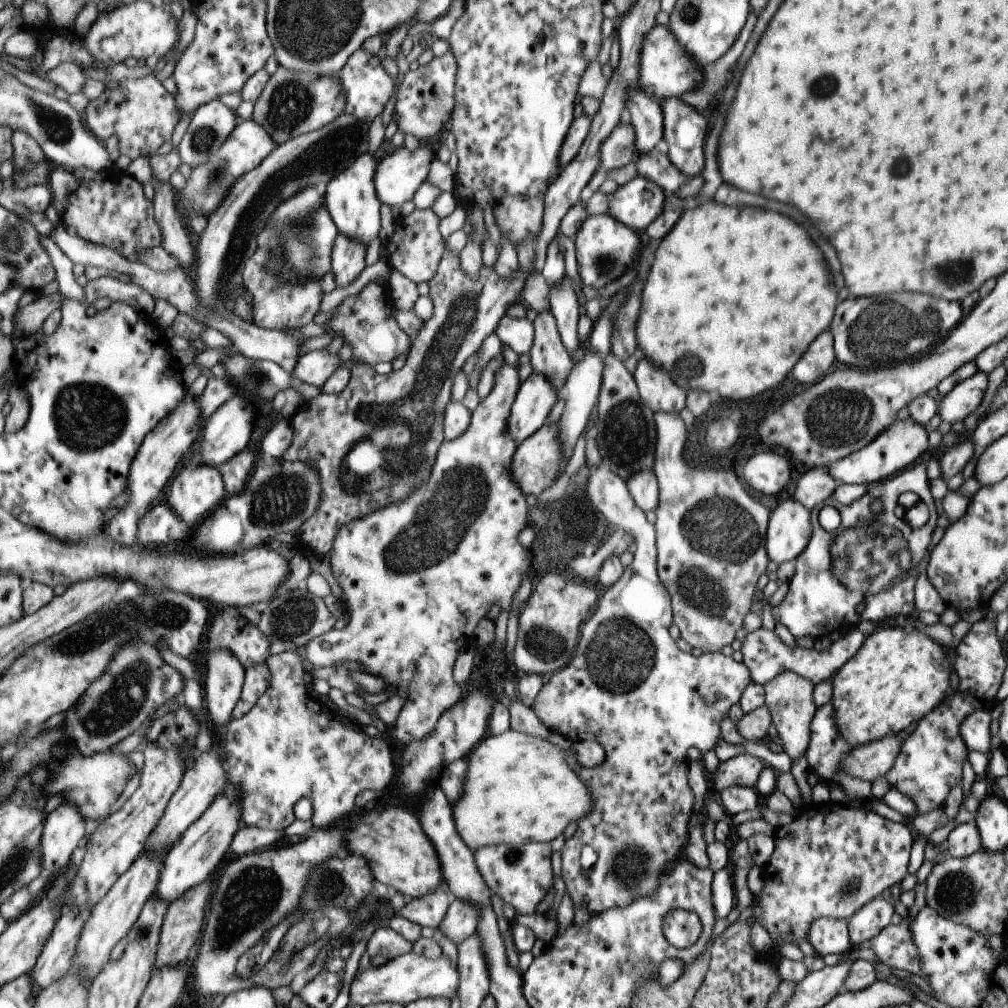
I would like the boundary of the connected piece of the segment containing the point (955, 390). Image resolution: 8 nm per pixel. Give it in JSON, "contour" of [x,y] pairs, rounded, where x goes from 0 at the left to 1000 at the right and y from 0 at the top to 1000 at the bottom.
{"contour":[[[969,368],[965,373],[950,379],[930,402],[929,410],[932,411],[933,417],[945,421],[955,418],[959,411],[963,411],[977,391],[979,372]]]}

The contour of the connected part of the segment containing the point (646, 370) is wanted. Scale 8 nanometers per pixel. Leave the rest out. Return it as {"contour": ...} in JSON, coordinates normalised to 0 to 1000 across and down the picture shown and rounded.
{"contour":[[[642,354],[632,357],[627,370],[636,397],[651,409],[673,410],[681,396],[681,385],[672,383],[664,372]]]}

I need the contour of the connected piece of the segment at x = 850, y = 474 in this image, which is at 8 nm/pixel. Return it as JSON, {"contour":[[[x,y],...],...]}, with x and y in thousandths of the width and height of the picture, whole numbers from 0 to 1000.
{"contour":[[[904,414],[884,420],[873,429],[866,438],[856,444],[837,452],[835,455],[820,459],[821,469],[830,479],[859,481],[878,475],[898,463],[904,463],[920,448],[920,429],[916,422],[909,420]]]}

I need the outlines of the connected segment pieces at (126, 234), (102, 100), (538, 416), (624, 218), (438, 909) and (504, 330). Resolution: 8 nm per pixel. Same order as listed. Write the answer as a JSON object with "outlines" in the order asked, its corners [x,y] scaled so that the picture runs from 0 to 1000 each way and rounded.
{"outlines":[[[[50,163],[47,185],[59,222],[92,242],[116,249],[127,259],[138,259],[137,251],[161,242],[150,197],[141,190],[141,182],[110,164],[98,171],[84,166],[63,168]]],[[[151,73],[136,79],[120,79],[117,83],[114,89],[104,86],[99,95],[87,101],[83,108],[84,125],[102,142],[108,135],[114,135],[120,154],[130,159],[139,155],[148,157],[162,141],[168,141],[172,125],[178,119],[173,97]]],[[[528,369],[514,383],[506,403],[503,429],[516,439],[539,420],[552,399],[548,381],[537,371]]],[[[632,174],[604,193],[602,212],[628,228],[640,228],[656,212],[658,188]]],[[[438,877],[430,885],[421,887],[416,891],[402,893],[394,907],[417,920],[434,921],[448,892],[449,889],[441,878]]],[[[499,313],[492,321],[490,329],[497,340],[505,343],[514,352],[523,350],[528,342],[530,327],[528,319],[522,315],[509,317]]]]}

